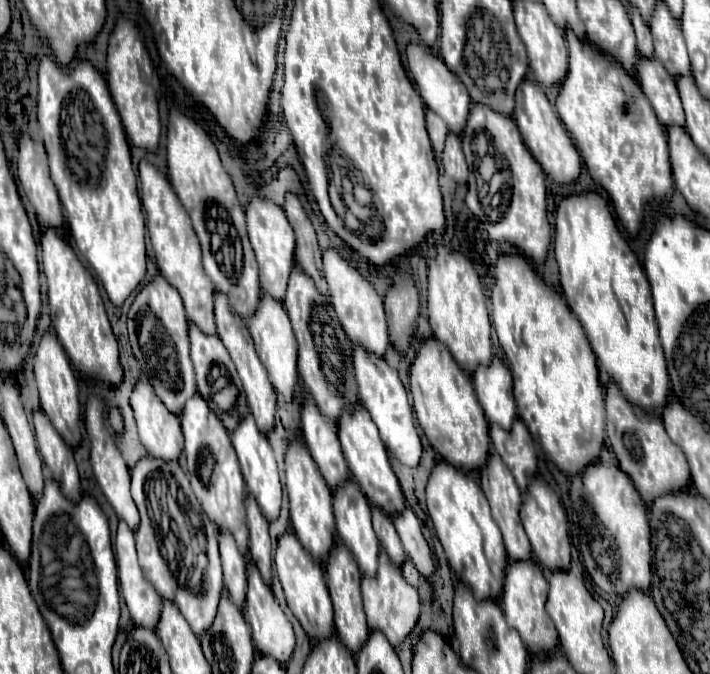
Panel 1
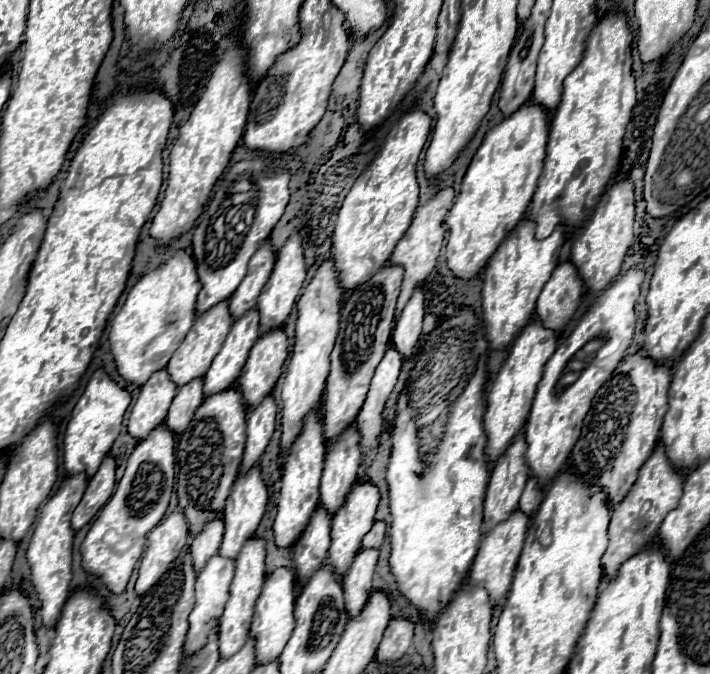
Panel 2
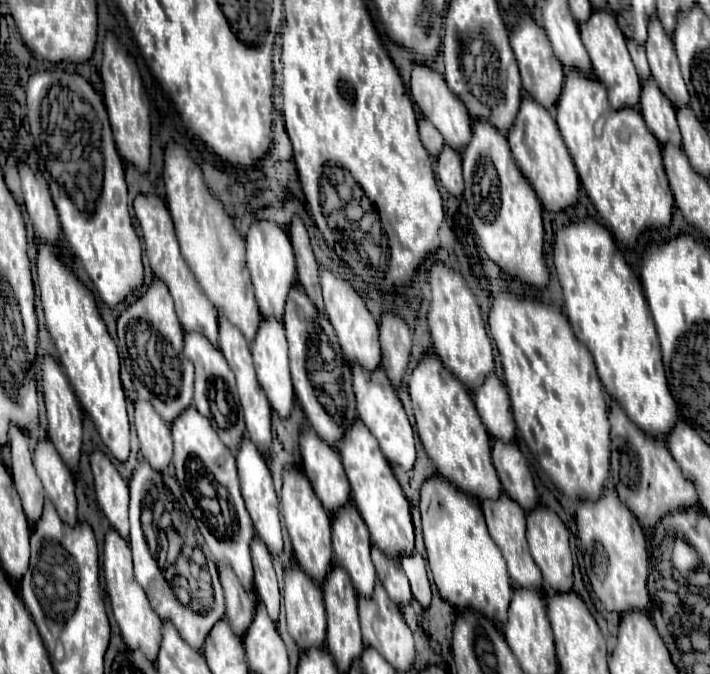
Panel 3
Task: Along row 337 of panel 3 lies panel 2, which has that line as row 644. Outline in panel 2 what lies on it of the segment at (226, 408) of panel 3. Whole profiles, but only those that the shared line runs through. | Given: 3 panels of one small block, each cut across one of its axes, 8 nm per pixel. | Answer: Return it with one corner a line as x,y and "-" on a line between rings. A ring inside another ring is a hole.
214,554
206,562
202,572
198,574
198,578
196,578
196,604
194,604
194,610
190,612
190,630
188,630
186,644
184,644
186,656
190,656
190,654
198,652
202,646
206,646
210,630
218,626
218,620
224,612
224,604
228,600
228,588
230,588
232,576
234,576
234,560
222,558
220,554

